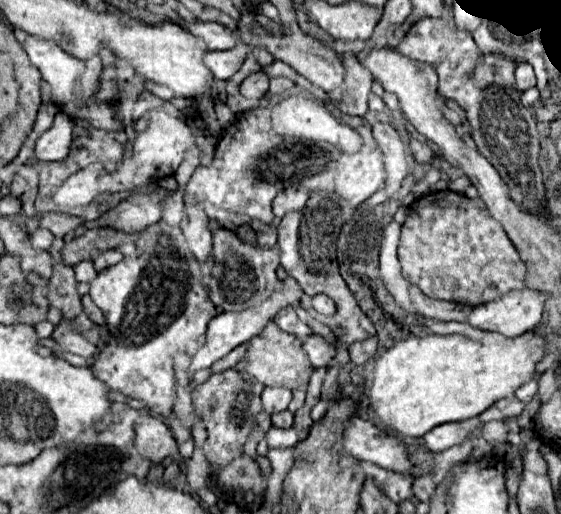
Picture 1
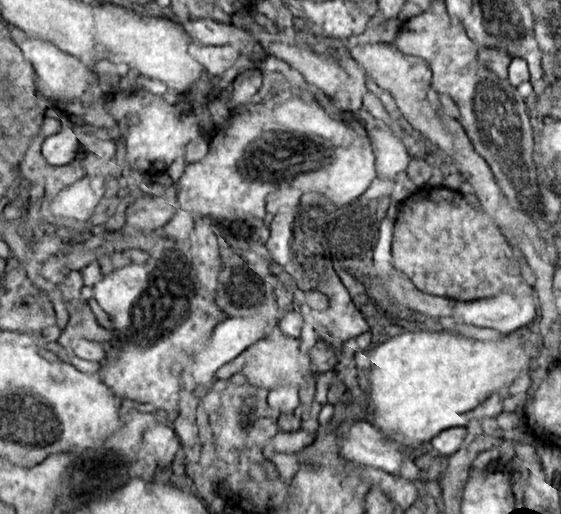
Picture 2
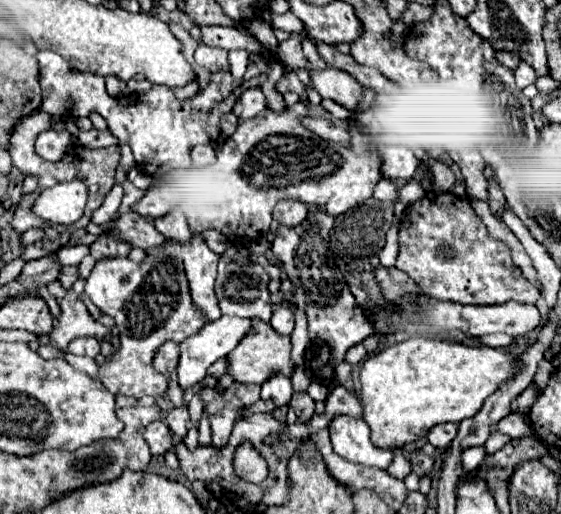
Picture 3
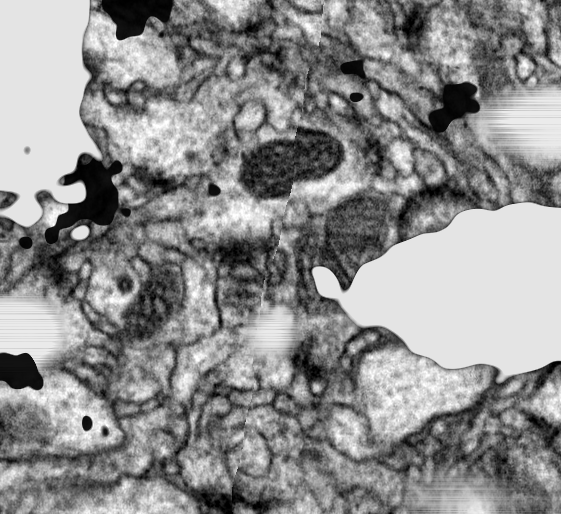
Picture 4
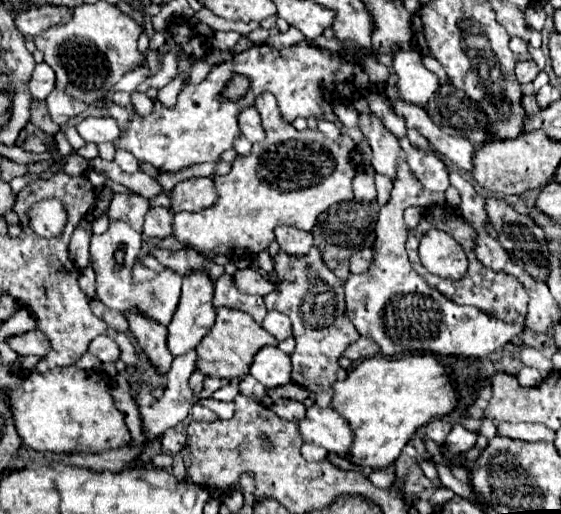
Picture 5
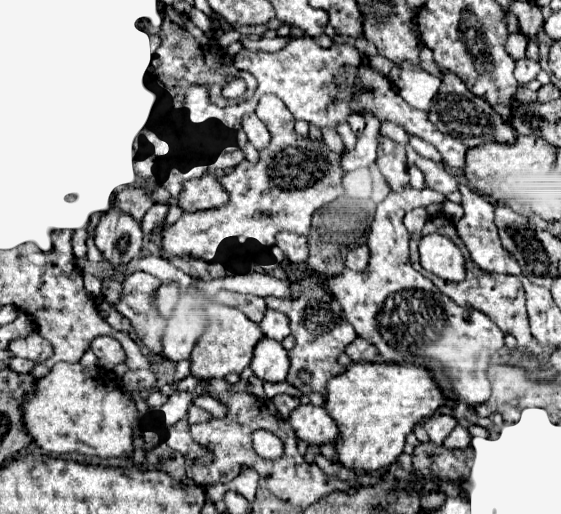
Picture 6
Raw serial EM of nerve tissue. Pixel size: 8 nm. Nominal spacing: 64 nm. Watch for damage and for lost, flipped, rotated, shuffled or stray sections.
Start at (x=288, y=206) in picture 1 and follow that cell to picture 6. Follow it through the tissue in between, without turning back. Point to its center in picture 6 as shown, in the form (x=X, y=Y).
(x=296, y=248)

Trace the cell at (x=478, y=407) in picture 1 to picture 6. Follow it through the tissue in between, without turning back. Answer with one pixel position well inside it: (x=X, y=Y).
(x=376, y=405)

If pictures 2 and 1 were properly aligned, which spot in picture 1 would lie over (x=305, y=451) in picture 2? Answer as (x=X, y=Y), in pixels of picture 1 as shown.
(x=299, y=447)

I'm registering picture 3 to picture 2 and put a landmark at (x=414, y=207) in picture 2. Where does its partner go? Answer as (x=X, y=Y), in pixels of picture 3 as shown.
(x=420, y=211)

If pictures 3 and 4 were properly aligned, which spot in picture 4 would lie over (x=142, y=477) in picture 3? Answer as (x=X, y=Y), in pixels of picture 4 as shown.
(x=141, y=484)

